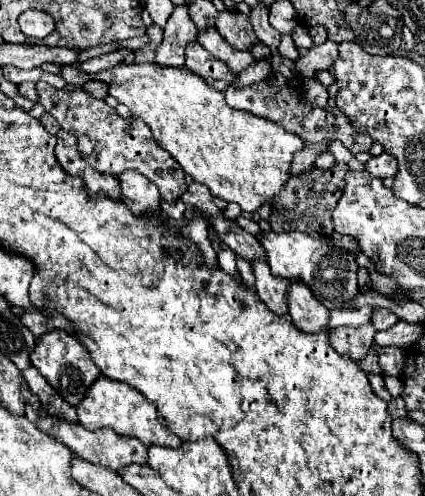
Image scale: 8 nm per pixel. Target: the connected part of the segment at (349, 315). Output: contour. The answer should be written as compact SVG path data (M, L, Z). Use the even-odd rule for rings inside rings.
M367 305L361 309L333 309L331 311L331 329L339 325L363 325L371 321L375 307Z

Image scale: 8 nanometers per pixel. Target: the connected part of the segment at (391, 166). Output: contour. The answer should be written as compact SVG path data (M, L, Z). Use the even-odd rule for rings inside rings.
M381 153L379 157L371 157L365 163L365 171L369 171L373 177L379 177L379 179L393 177L397 173L397 159L389 153Z

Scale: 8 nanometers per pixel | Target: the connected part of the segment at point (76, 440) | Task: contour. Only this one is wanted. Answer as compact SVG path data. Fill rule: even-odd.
M39 413L33 415L33 423L47 435L55 437L57 441L65 443L77 457L95 463L95 465L103 465L115 473L119 473L123 467L131 465L131 463L139 463L139 465L147 465L147 447L143 443L139 443L139 439L131 439L131 437L123 437L123 435L115 435L115 431L111 429L103 429L103 431L87 431L81 425L71 425L63 419L55 419L51 415Z

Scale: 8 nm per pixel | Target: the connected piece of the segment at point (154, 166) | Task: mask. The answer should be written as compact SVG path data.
M39 81L37 91L39 103L57 119L65 131L77 137L81 159L87 161L95 171L111 177L119 177L125 171L137 171L159 187L161 197L167 203L181 199L183 191L187 191L183 169L179 163L175 163L175 159L171 159L171 155L167 155L167 151L155 143L149 127L139 123L139 119L123 119L113 107L109 107L103 99L89 95L81 85L65 85L63 89L55 89L49 83Z

